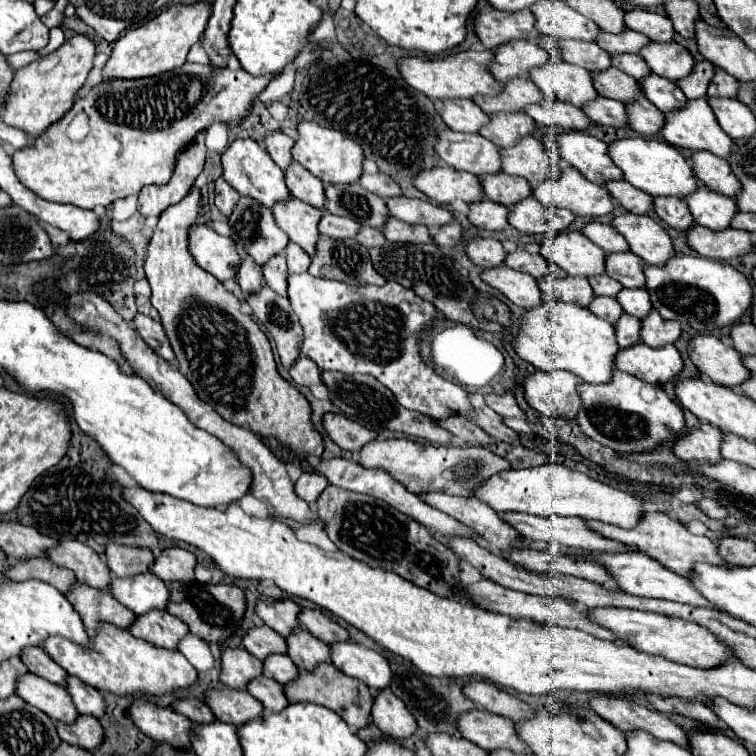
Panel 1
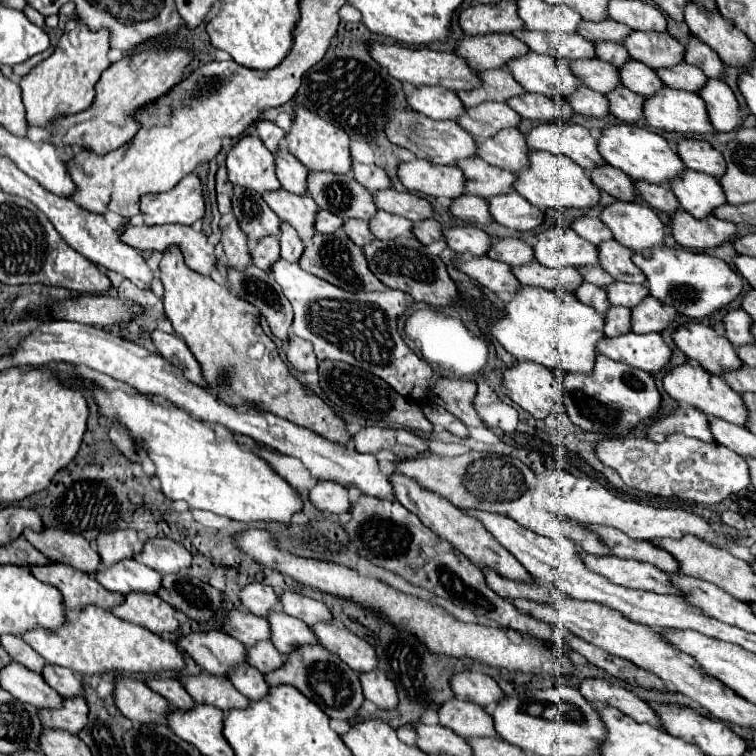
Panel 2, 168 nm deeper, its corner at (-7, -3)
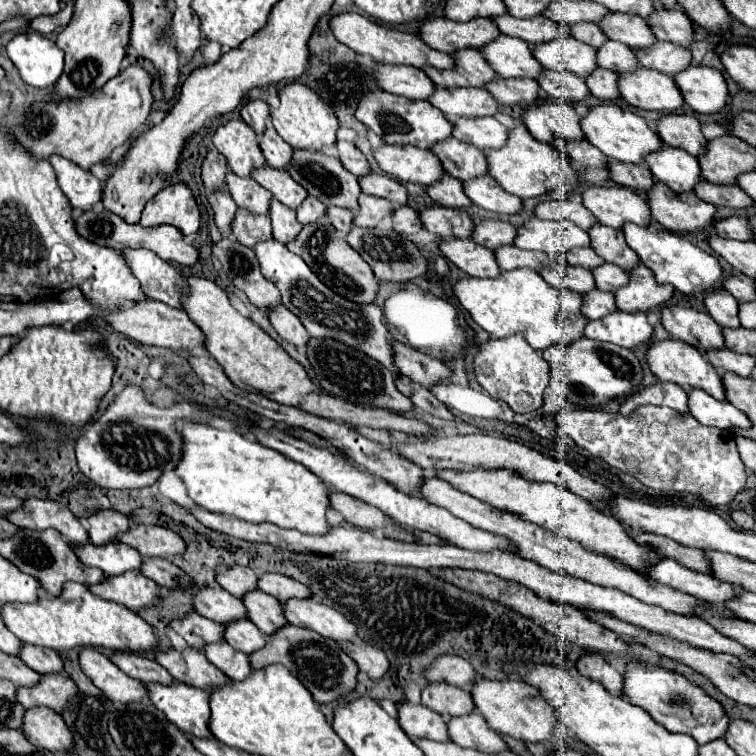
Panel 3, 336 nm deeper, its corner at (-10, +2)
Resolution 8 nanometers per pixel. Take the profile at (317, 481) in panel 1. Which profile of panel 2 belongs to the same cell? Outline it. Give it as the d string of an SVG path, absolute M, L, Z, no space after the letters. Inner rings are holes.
M323 481L315 489L311 489L309 499L315 507L327 509L335 515L347 515L353 505L349 491L343 489L343 485L337 485L333 481Z

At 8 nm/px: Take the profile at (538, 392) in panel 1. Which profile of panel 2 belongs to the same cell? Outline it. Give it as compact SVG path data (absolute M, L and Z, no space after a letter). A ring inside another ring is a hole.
M517 361L501 375L507 397L535 419L547 419L561 405L563 387L551 369L533 361Z

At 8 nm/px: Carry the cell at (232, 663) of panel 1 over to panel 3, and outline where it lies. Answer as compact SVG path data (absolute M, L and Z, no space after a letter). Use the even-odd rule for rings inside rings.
M192 612L180 620L172 620L170 628L174 632L178 632L196 650L204 650L208 644L224 642L224 630L226 630L224 624L208 620L196 612Z

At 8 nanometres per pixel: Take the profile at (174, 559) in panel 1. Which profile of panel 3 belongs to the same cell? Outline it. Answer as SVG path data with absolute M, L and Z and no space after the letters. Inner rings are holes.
M132 526L120 542L136 548L144 558L170 558L186 552L186 542L162 526Z

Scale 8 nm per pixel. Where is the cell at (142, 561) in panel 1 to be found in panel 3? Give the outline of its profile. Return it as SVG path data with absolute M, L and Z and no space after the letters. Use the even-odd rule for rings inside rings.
M96 512L96 516L88 518L90 524L90 542L96 546L106 546L116 540L120 532L130 530L128 516L120 512Z

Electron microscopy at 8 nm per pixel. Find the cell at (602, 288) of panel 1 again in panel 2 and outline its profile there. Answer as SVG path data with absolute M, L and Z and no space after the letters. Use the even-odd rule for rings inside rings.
M585 265L585 267L577 267L581 277L593 285L599 285L599 287L605 287L609 283L613 283L613 277L609 277L609 273L605 273L599 265Z

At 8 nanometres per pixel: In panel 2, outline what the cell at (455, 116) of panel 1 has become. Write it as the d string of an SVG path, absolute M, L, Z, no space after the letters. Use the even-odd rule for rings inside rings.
M415 87L413 91L405 93L409 99L409 107L419 111L431 119L451 119L455 121L459 115L465 113L465 105L453 91L441 87Z

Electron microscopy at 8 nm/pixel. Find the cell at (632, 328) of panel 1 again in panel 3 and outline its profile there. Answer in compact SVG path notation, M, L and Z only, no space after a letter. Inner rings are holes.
M590 292L588 296L584 296L584 314L590 320L600 320L612 312L616 312L616 300L610 292Z

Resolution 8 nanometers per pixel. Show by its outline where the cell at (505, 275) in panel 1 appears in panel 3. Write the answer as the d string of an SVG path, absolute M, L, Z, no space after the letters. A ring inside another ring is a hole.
M448 240L440 244L442 254L456 264L462 272L474 278L496 278L500 276L500 266L492 250L478 246L474 240Z

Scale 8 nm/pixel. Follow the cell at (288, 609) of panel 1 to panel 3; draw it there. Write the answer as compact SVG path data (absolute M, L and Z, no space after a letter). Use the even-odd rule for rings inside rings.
M232 566L230 570L220 570L216 574L216 580L224 590L228 590L236 598L258 590L258 574L246 566Z

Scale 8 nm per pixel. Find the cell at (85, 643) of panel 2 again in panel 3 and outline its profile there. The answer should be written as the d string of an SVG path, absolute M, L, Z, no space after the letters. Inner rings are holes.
M66 584L60 596L40 592L36 604L6 604L2 620L12 634L22 642L66 652L72 648L108 648L112 652L148 652L158 648L158 636L152 626L144 622L136 612L128 612L118 604L108 604L92 596L82 584Z

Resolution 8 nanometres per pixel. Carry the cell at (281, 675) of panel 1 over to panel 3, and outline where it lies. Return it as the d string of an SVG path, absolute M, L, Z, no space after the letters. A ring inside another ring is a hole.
M236 620L232 624L226 624L224 636L232 648L246 652L246 654L252 654L266 646L264 634L250 620Z

